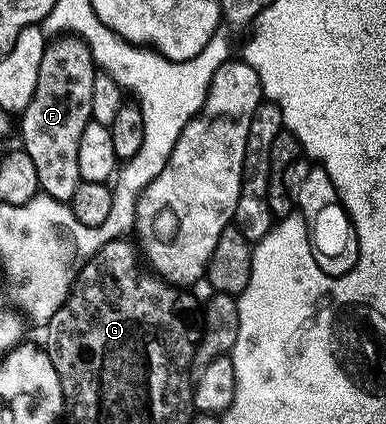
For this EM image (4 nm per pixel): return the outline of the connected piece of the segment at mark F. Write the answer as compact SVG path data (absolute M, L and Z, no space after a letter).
M58 36L47 45L40 61L39 80L28 106L20 113L22 119L21 149L32 156L32 164L36 164L38 189L43 194L54 197L58 201L69 203L74 197L76 188L81 184L80 176L80 135L92 120L92 80L96 73L96 63L89 46L77 36Z

